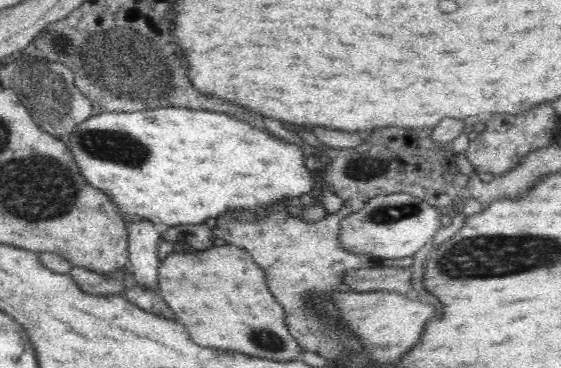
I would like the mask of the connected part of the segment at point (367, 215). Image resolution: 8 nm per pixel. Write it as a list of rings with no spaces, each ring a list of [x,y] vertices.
[[[409,193],[381,195],[365,202],[360,211],[355,211],[341,222],[341,244],[346,251],[369,255],[378,259],[401,259],[411,257],[434,240],[439,230],[441,209]]]

